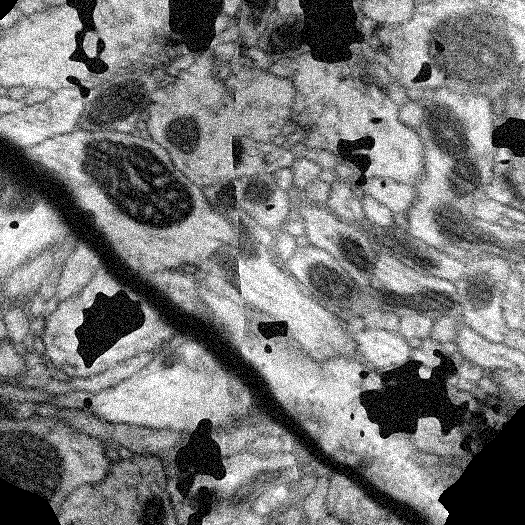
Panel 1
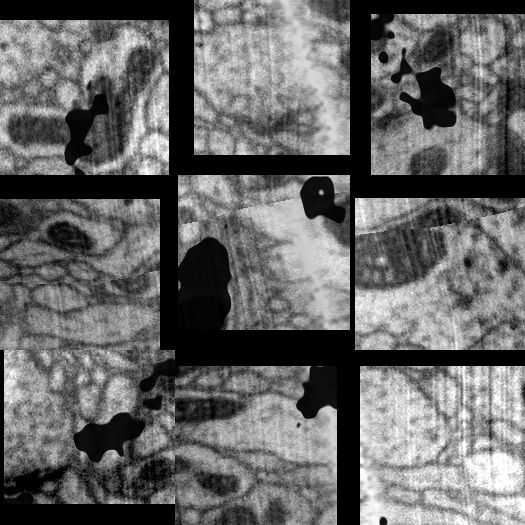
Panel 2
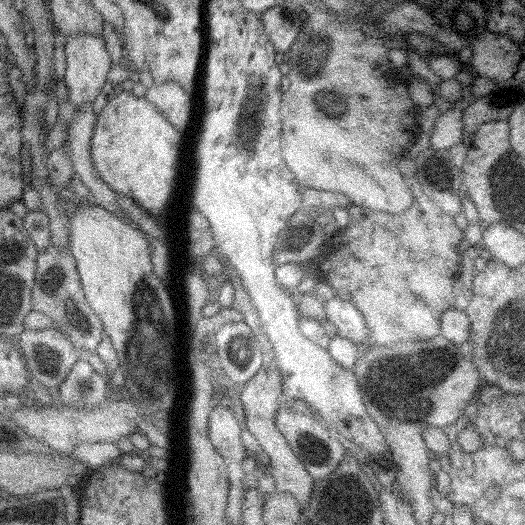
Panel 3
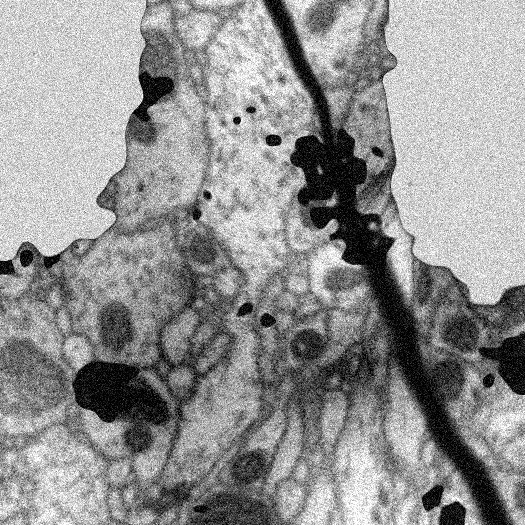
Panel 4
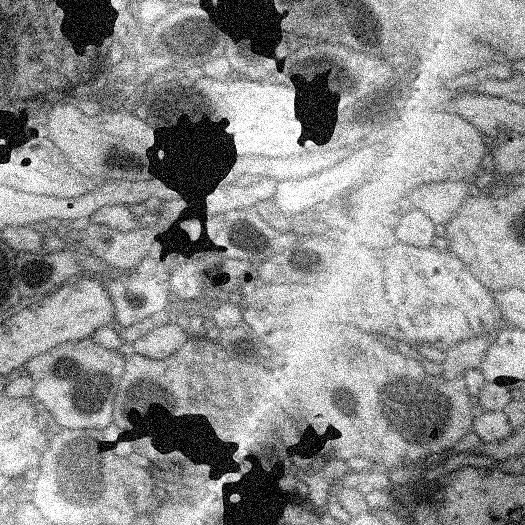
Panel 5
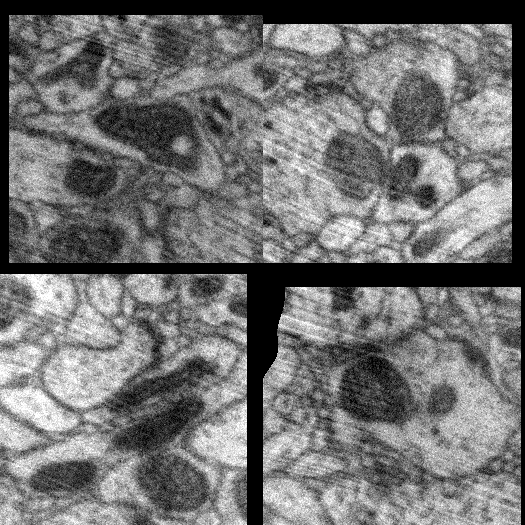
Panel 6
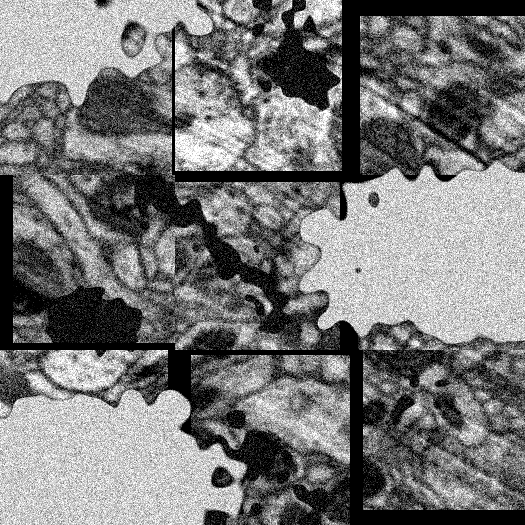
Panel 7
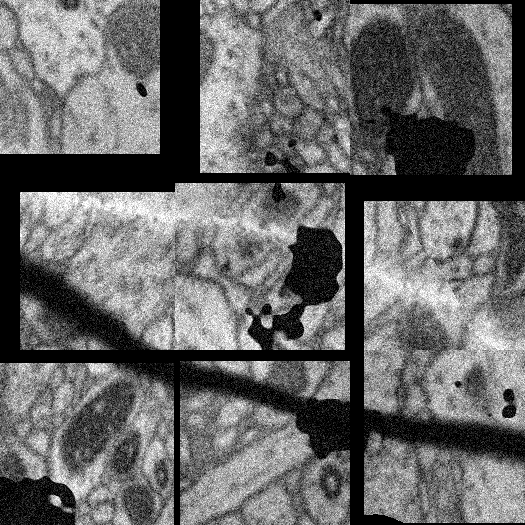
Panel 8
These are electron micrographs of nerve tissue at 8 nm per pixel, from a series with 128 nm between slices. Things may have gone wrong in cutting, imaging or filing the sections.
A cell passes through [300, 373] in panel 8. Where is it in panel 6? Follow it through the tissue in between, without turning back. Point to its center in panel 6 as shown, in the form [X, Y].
[72, 77]

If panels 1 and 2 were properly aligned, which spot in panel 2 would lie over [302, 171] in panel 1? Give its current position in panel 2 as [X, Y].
[249, 134]

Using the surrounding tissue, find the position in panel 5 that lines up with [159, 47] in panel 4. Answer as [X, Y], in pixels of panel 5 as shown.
[431, 405]

